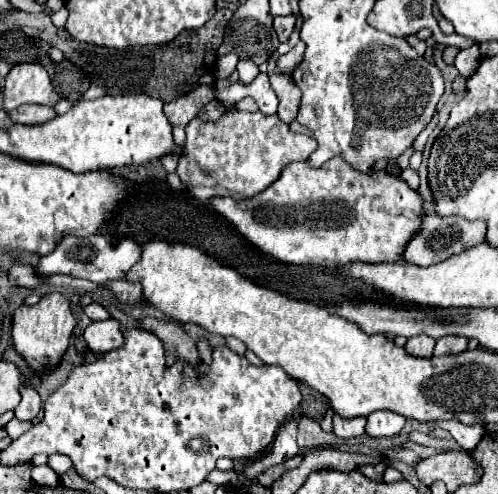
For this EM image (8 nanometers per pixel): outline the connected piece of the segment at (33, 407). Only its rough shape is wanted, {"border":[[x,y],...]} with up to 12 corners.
{"border":[[26,383],[20,387],[22,401],[14,415],[32,421],[42,405],[38,395]]}

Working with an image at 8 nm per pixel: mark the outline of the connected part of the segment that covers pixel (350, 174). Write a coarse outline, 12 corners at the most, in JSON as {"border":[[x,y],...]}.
{"border":[[342,157],[210,199],[282,263],[404,261],[422,197]]}

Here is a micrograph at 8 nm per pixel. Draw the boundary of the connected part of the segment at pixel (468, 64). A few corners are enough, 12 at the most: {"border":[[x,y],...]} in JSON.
{"border":[[478,45],[462,49],[456,57],[456,69],[470,77],[480,63]]}

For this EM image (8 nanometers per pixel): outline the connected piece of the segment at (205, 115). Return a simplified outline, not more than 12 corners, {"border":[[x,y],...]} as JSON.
{"border":[[210,101],[198,113],[200,119],[218,119],[224,107]]}

